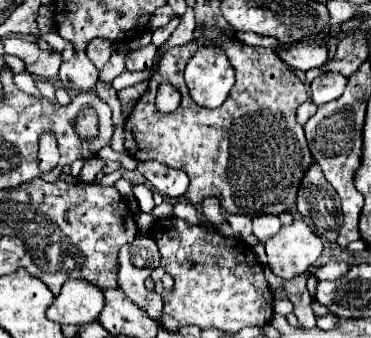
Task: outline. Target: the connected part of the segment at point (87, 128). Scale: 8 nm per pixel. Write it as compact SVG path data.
M84 107L78 113L78 119L74 119L74 121L76 121L78 137L82 141L94 139L94 135L98 135L98 115L94 115L94 109L92 107Z

